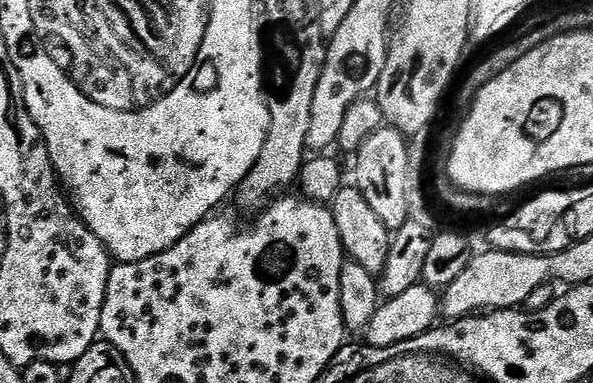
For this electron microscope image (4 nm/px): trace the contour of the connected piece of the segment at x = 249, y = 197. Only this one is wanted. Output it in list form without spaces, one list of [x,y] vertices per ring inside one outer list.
[[[306,24],[299,37],[302,40],[301,68],[292,72],[289,81],[291,90],[284,91],[282,95],[276,95],[274,99],[269,100],[271,125],[267,141],[263,141],[263,153],[259,153],[259,161],[255,161],[251,173],[247,173],[239,188],[240,195],[242,194],[241,203],[245,207],[264,208],[270,197],[280,196],[292,183],[298,182],[301,168],[305,165],[307,129],[311,129],[311,107],[315,98],[315,87],[319,84],[320,74],[323,73],[328,49],[327,36],[316,24]]]

